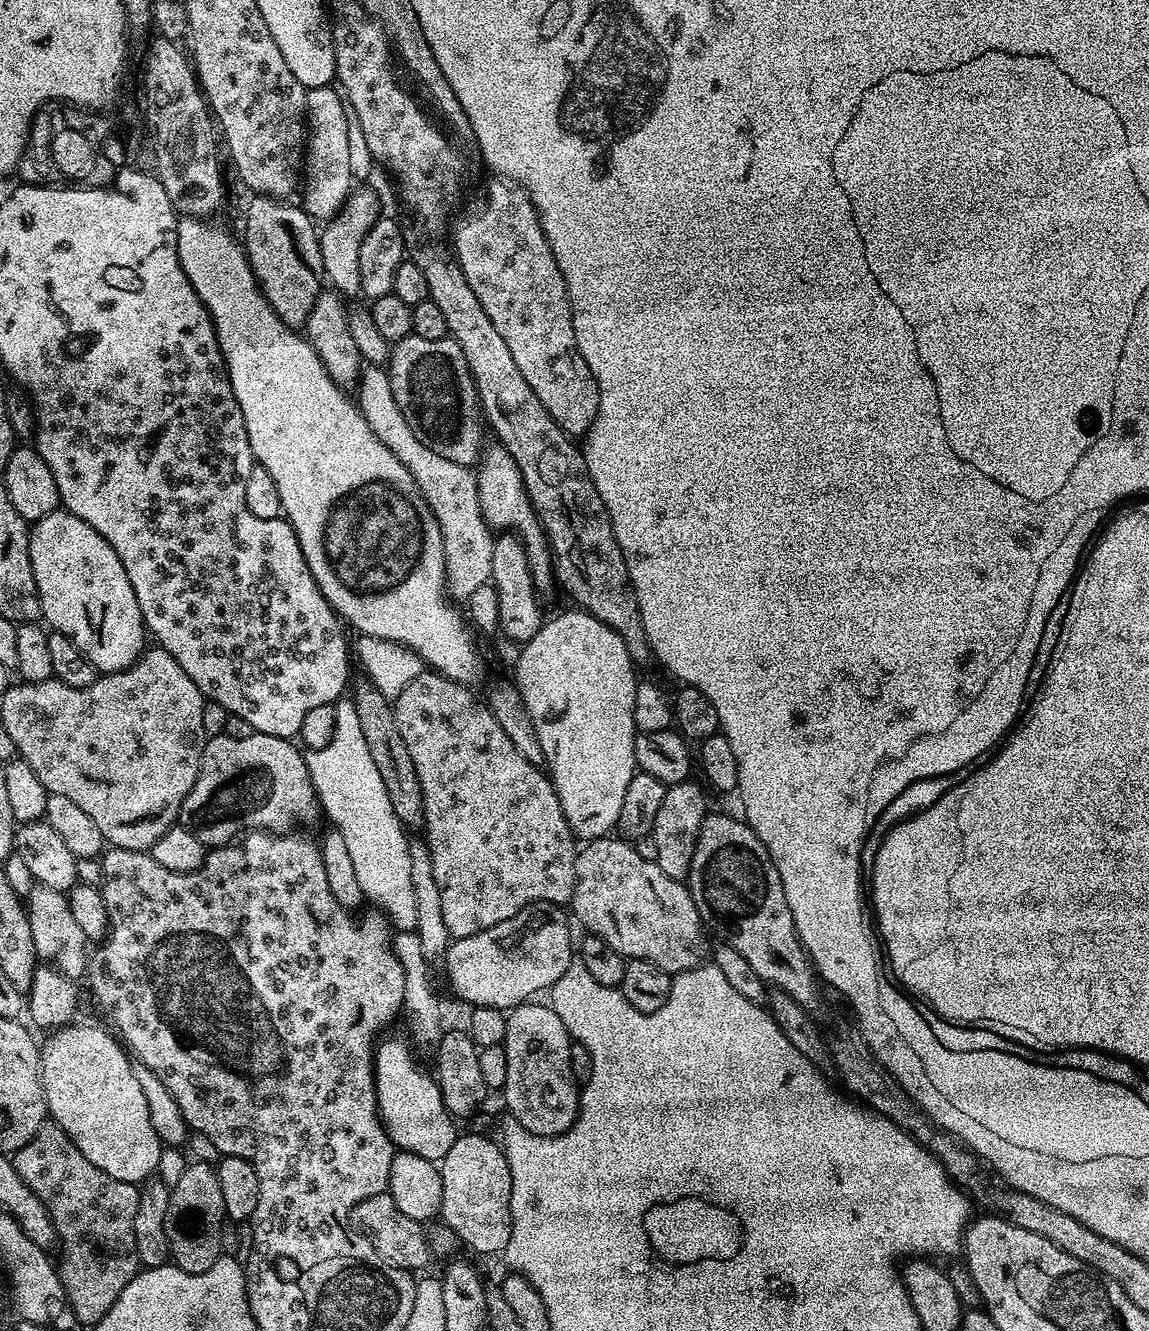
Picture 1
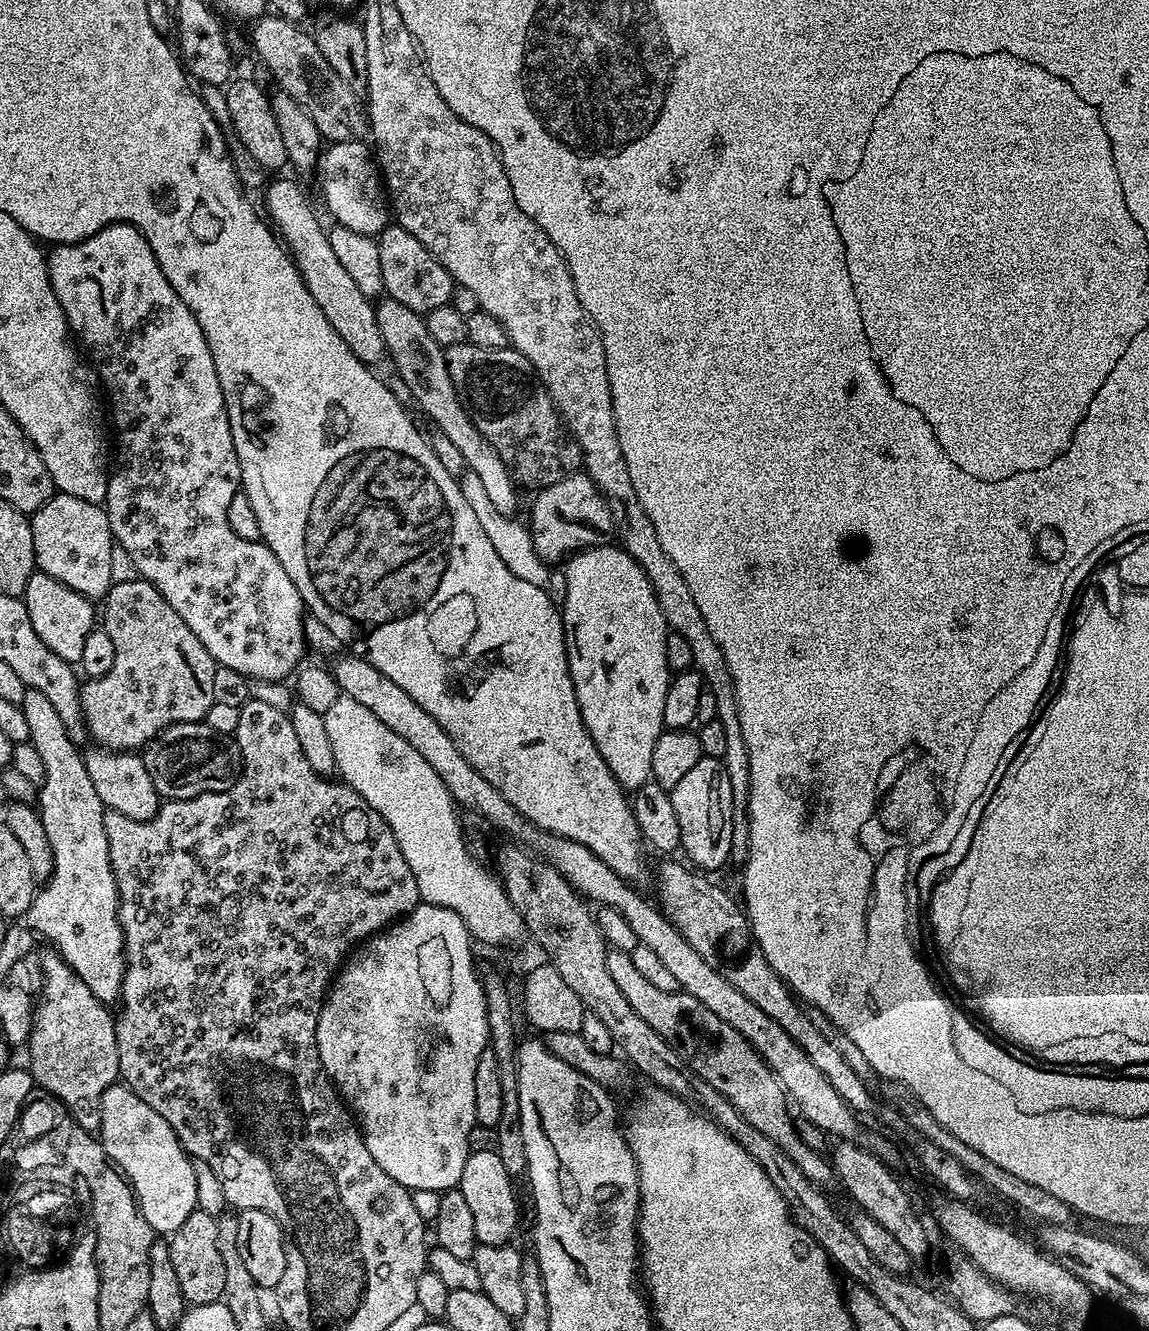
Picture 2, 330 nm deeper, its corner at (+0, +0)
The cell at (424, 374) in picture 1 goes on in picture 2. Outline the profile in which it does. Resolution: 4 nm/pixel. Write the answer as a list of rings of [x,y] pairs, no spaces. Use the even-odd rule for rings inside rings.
[[[467,342],[455,344],[444,353],[450,382],[454,382],[456,393],[465,405],[470,406],[472,425],[482,434],[482,438],[502,458],[513,481],[521,489],[539,490],[566,478],[581,467],[580,448],[572,438],[572,433],[564,426],[556,403],[550,398],[546,386],[537,376],[534,366],[525,356],[509,346],[490,350],[486,346],[474,346]]]

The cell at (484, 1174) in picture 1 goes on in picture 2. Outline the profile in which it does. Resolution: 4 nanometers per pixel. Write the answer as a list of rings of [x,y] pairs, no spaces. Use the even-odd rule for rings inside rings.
[[[496,1150],[469,1151],[466,1166],[462,1166],[459,1190],[466,1197],[474,1217],[474,1234],[477,1245],[502,1246],[512,1244],[516,1223],[520,1220],[520,1208],[516,1205],[516,1192],[512,1189],[514,1178],[502,1164]]]

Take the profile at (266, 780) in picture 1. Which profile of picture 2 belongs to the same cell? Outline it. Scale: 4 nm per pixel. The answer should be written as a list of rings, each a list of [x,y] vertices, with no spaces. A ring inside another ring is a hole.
[[[203,722],[172,724],[163,728],[143,749],[144,765],[164,800],[189,800],[202,794],[230,790],[240,776],[242,761],[235,743],[219,736]]]

